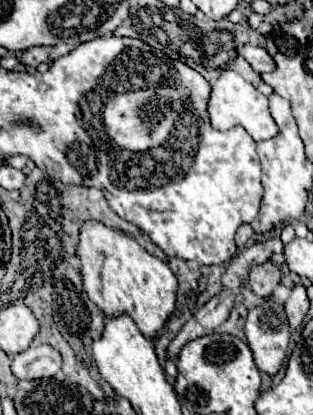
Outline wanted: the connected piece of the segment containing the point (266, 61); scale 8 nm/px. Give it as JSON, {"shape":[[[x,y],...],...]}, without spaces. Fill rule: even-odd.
{"shape":[[[244,45],[240,49],[240,55],[250,63],[250,67],[256,71],[256,73],[266,73],[266,71],[272,71],[274,69],[274,61],[272,57],[268,55],[268,51],[264,47],[252,47],[252,45]]]}

